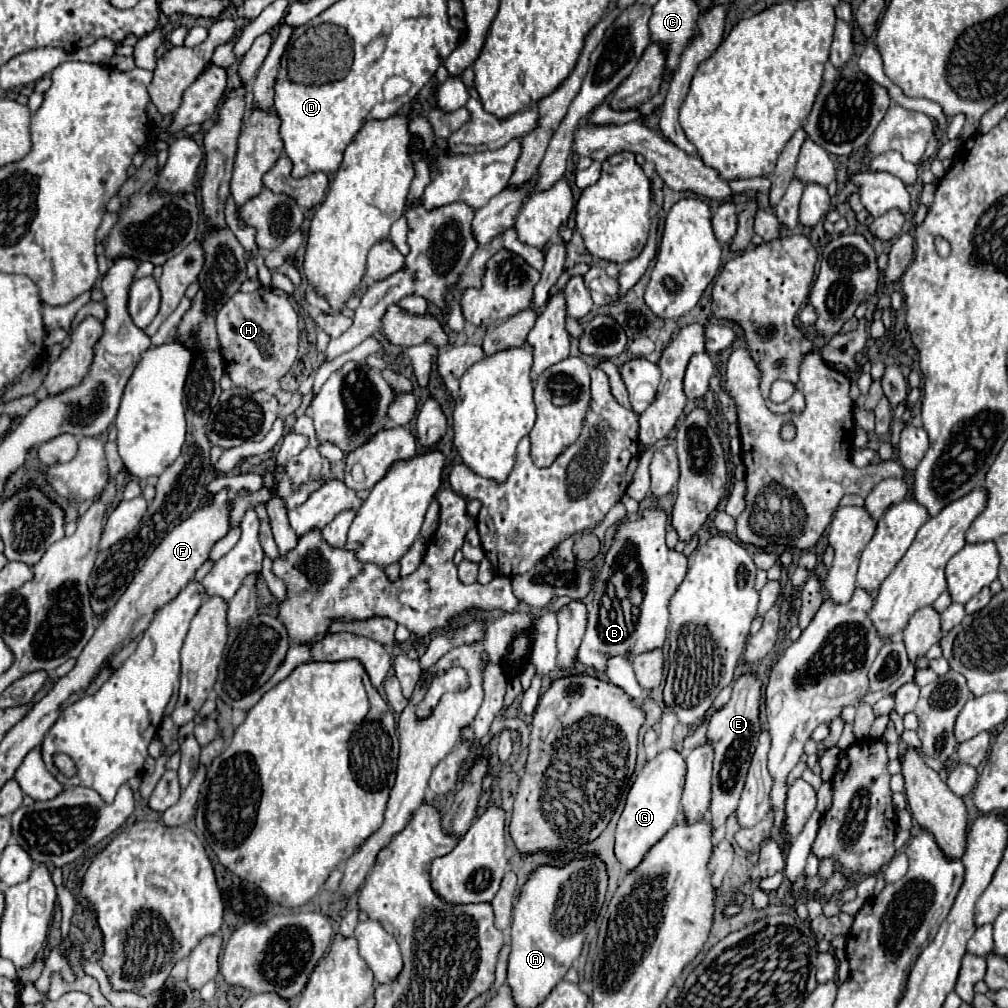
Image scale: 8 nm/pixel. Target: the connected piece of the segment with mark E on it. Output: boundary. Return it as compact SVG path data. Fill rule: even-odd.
M754 672L740 674L732 682L732 698L712 716L708 726L708 738L712 738L712 744L714 744L714 774L712 774L712 804L710 804L714 830L722 826L726 818L736 810L740 792L744 788L744 778L762 732L760 688L762 688L762 682L758 674Z

